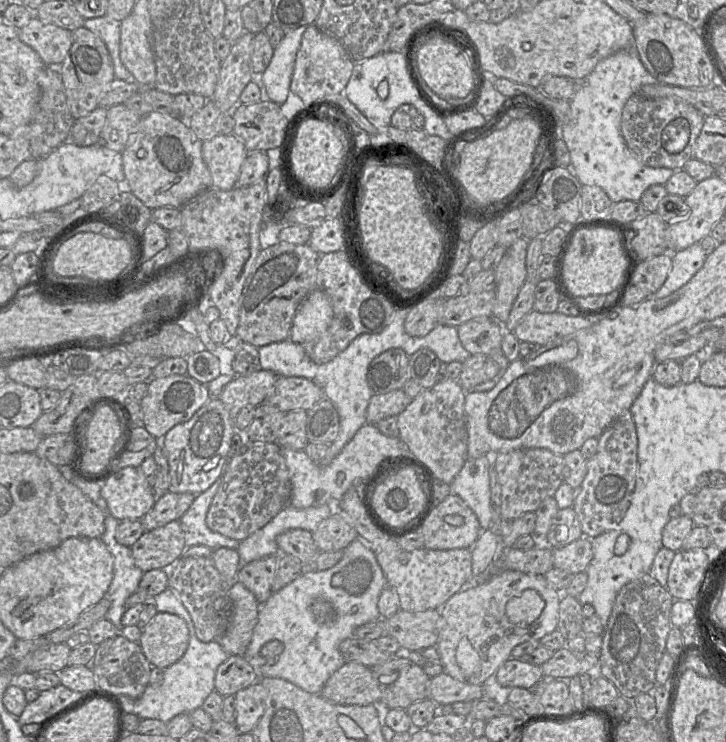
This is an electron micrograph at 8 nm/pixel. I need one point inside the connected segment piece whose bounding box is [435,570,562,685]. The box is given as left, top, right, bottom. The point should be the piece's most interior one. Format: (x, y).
(476, 638)

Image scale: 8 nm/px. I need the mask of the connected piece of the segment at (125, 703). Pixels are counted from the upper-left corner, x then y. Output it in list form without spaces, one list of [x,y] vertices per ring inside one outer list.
[[[170,587],[155,596],[153,603],[158,612],[177,615],[186,622],[190,636],[188,648],[180,660],[163,670],[164,678],[160,686],[154,687],[149,684],[142,696],[135,700],[121,696],[121,703],[125,714],[135,714],[141,720],[157,719],[168,723],[179,714],[191,713],[202,707],[206,698],[215,690],[217,668],[225,662],[230,655],[223,650],[218,640],[205,643],[198,639],[189,612]]]

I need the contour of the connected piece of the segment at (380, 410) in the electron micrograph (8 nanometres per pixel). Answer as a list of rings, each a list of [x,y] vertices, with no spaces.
[[[396,389],[387,393],[373,394],[367,411],[367,423],[376,424],[380,420],[399,415],[412,401],[403,389]]]

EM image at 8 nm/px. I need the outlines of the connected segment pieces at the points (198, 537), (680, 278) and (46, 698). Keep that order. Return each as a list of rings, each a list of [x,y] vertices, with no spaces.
[[[223,474],[207,490],[197,494],[189,509],[179,519],[186,547],[205,545],[212,549],[227,547],[237,550],[240,541],[212,531],[206,523],[208,510],[222,479]]]
[[[699,243],[676,251],[670,252],[672,265],[669,274],[654,295],[656,298],[663,298],[684,286],[703,266],[708,256]]]
[[[62,684],[40,692],[39,697],[26,705],[23,713],[17,718],[20,726],[38,724],[55,711],[83,699],[84,693],[72,691]]]

